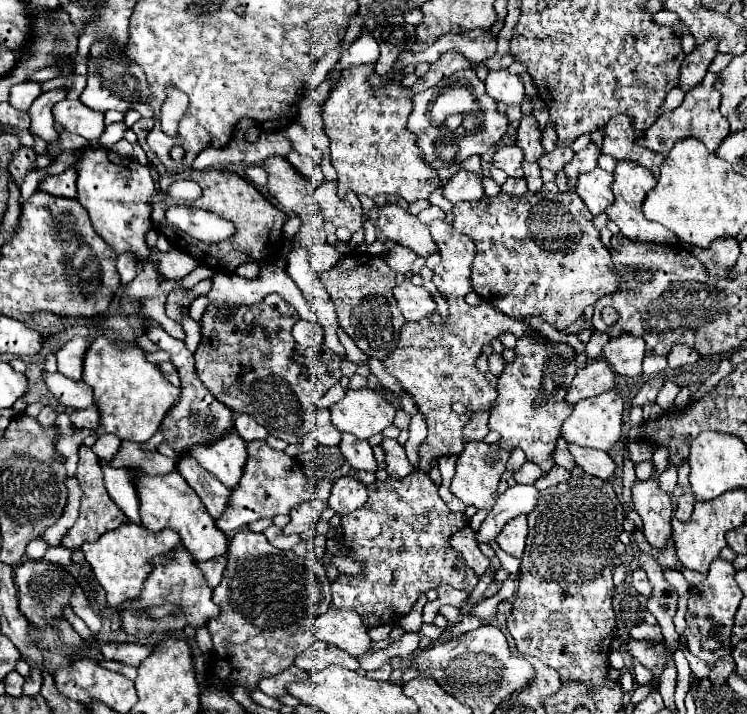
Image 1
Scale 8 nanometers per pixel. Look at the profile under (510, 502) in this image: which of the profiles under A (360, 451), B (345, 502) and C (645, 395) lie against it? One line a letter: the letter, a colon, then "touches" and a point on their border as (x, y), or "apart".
A: apart
B: apart
C: apart

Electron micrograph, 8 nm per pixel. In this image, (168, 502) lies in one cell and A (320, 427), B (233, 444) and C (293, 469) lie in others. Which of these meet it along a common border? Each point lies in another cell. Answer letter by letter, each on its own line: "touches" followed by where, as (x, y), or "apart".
A: apart
B: apart
C: touches (217, 527)

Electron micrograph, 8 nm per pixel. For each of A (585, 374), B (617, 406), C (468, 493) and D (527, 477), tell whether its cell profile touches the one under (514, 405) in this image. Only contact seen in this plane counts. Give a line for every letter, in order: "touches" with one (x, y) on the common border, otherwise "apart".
A: touches (569, 387)
B: touches (565, 419)
C: touches (503, 447)
D: touches (535, 464)

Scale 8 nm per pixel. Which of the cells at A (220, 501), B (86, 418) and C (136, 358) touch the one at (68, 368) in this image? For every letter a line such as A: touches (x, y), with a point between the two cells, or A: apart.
A: apart
B: apart
C: touches (83, 359)

